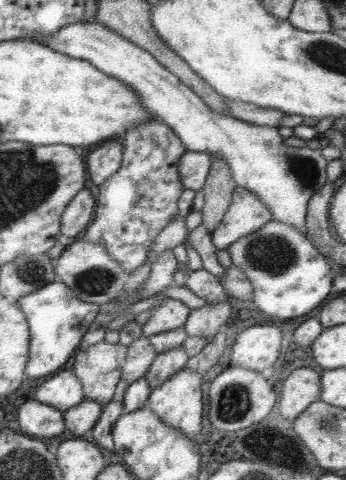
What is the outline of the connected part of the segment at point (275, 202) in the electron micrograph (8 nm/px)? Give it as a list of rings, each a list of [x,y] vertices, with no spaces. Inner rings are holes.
[[[82,19],[62,27],[61,30],[51,36],[36,34],[30,38],[47,45],[50,49],[58,51],[58,53],[90,62],[100,71],[126,82],[127,86],[130,86],[132,90],[138,93],[142,105],[156,120],[164,122],[172,128],[172,131],[178,135],[188,151],[221,155],[221,158],[228,162],[231,174],[238,186],[245,187],[245,190],[252,191],[254,195],[258,196],[258,199],[264,203],[264,207],[270,209],[273,219],[290,225],[292,229],[300,231],[306,239],[310,239],[308,237],[308,228],[306,228],[308,203],[310,203],[314,193],[318,193],[320,188],[327,182],[326,165],[329,161],[322,156],[321,148],[310,149],[307,146],[296,148],[286,145],[284,144],[284,138],[278,134],[279,127],[254,125],[232,115],[220,115],[216,111],[212,111],[193,89],[182,83],[177,75],[164,67],[148,50],[138,47],[129,39],[118,35],[112,28],[106,27],[106,25],[96,20],[87,22]]]

